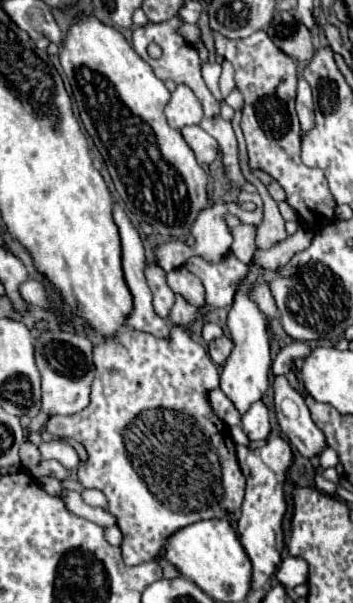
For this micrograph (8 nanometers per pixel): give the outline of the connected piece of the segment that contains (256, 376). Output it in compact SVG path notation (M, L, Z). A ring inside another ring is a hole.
M254 262L250 264L250 274L248 274L246 282L238 288L238 292L234 296L234 306L232 306L232 310L228 314L228 328L230 328L232 340L234 340L234 350L232 350L228 362L222 368L220 388L230 398L230 402L236 406L240 416L246 414L246 410L250 408L252 402L256 402L256 400L260 400L264 396L264 392L268 388L268 370L270 370L270 364L272 364L270 336L268 336L264 314L248 298L248 290L254 286L254 280L260 274L260 270L262 268L256 266Z

